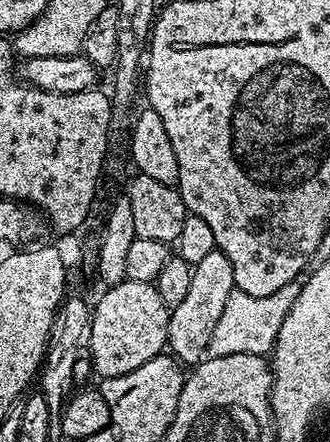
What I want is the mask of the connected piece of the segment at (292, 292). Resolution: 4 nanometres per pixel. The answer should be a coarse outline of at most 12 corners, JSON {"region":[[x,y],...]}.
{"region":[[300,281],[227,296],[208,357],[268,355]]}

